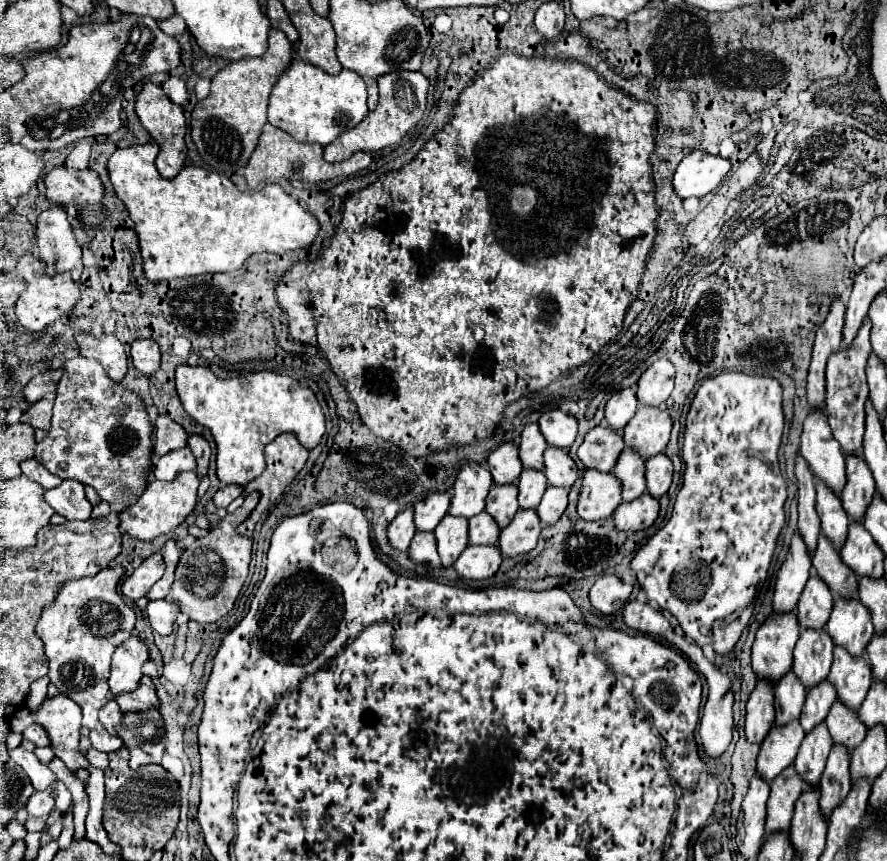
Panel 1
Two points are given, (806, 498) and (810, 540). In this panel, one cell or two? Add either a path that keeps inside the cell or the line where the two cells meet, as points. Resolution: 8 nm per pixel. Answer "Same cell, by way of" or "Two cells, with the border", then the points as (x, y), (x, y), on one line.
Same cell, by way of (812, 519)

